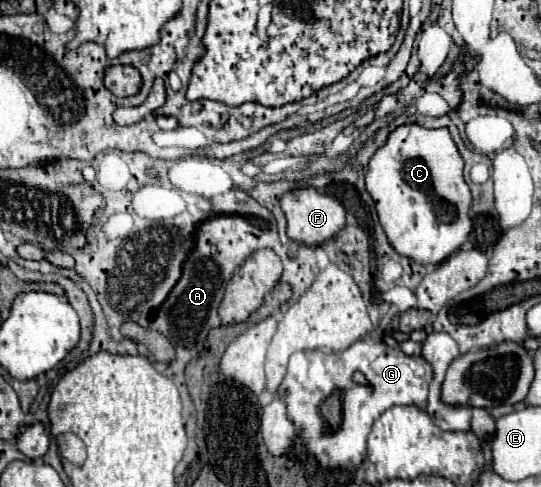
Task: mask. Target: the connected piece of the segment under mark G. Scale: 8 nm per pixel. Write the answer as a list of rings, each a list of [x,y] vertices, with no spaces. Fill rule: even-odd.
[[[357,341],[351,347],[337,353],[323,351],[299,351],[293,353],[287,365],[285,379],[279,387],[279,399],[287,405],[287,415],[299,429],[303,447],[325,469],[343,467],[355,471],[367,455],[367,435],[375,417],[393,405],[427,407],[427,363],[423,357],[409,357],[401,349],[387,347],[385,343]],[[361,371],[367,377],[367,385],[357,385],[353,373]],[[333,393],[341,395],[343,421],[337,431],[323,429],[319,421],[319,403]]]

